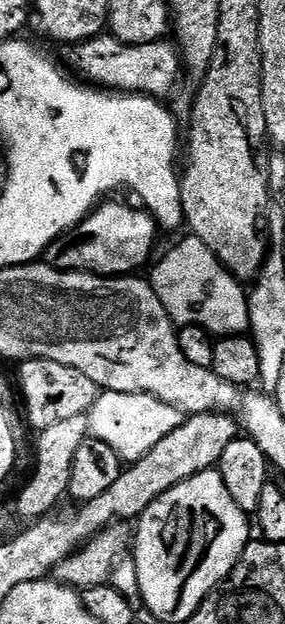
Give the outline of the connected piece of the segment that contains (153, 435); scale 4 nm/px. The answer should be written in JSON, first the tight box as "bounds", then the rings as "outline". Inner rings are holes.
{"bounds":[88,391,184,461],"outline":[[[102,391],[90,407],[88,418],[90,435],[111,447],[123,461],[144,457],[184,422],[183,412],[156,397],[119,391]]]}

